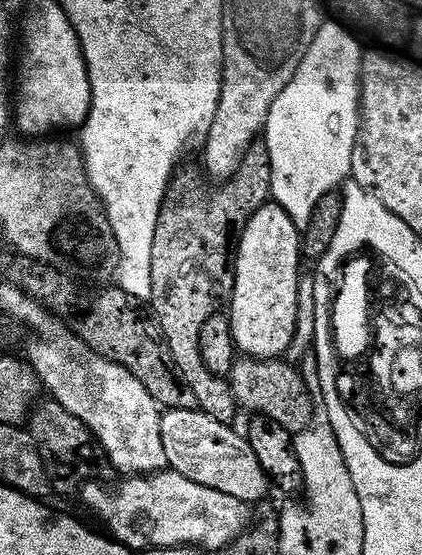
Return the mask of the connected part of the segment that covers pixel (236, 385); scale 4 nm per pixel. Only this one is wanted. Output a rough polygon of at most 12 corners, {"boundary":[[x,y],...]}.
{"boundary":[[237,356],[235,404],[290,431],[312,421],[304,377],[284,359]]}

